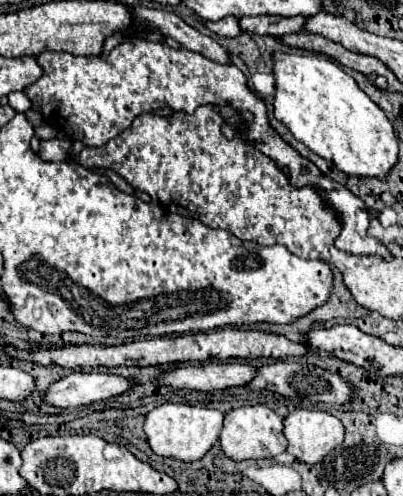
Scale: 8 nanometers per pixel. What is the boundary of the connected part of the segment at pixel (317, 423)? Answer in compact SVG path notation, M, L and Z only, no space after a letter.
M295 409L285 417L283 425L289 441L287 451L303 463L319 463L345 437L343 423L327 411Z

